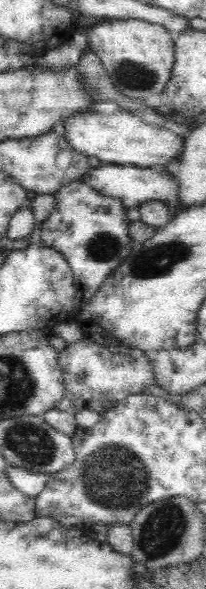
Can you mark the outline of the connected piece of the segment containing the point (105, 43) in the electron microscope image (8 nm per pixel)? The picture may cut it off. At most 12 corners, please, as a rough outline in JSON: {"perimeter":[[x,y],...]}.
{"perimeter":[[136,19],[97,23],[87,45],[132,99],[160,95],[175,41]]}

